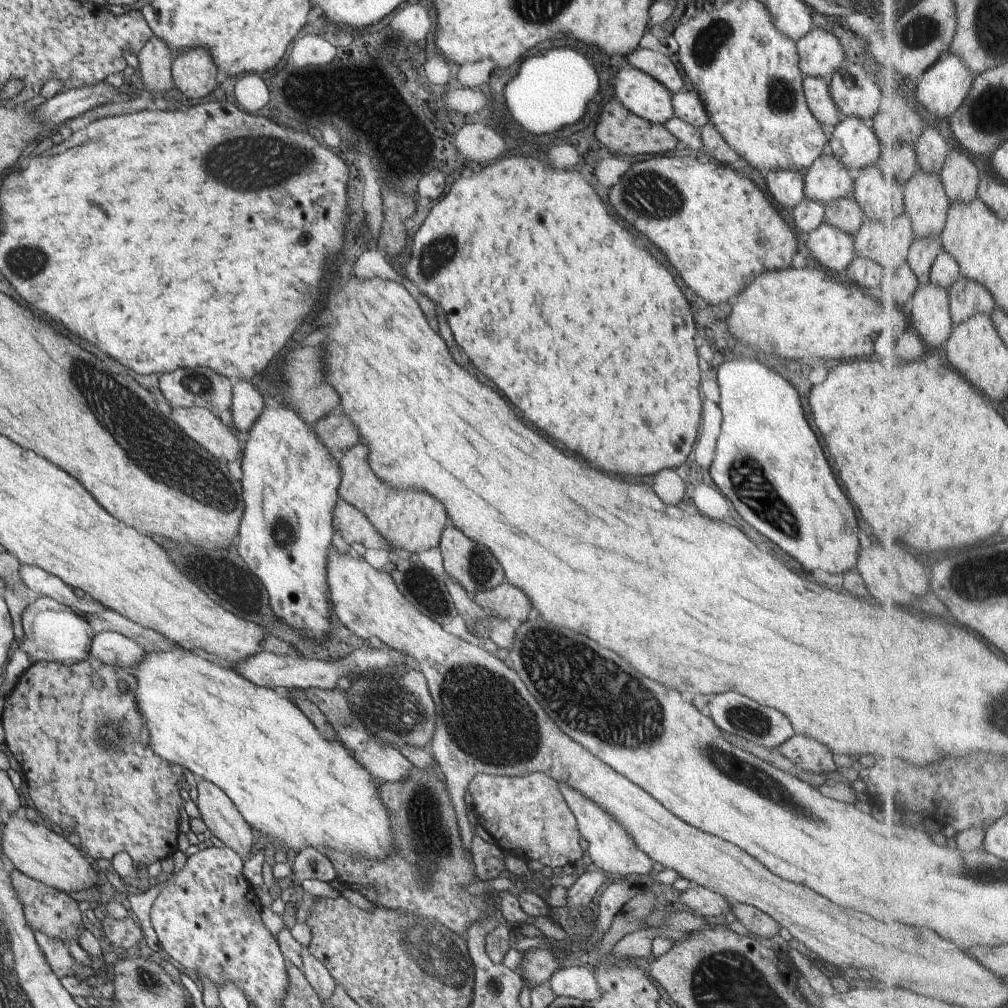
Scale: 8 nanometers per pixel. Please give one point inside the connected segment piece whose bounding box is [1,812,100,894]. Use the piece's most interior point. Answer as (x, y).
(37, 851)

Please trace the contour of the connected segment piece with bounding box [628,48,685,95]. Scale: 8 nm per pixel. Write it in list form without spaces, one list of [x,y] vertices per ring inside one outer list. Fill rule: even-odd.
[[[638,48],[628,54],[629,64],[632,67],[640,69],[662,83],[668,89],[668,92],[676,94],[684,87],[684,78],[680,76],[678,68],[672,63],[669,57],[653,50]]]

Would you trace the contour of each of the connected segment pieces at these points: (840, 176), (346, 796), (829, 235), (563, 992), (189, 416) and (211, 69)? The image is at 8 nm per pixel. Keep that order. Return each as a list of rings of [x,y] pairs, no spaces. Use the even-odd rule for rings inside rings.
[[[832,153],[822,154],[804,172],[805,198],[828,206],[853,192],[853,176]]]
[[[182,648],[172,651],[149,650],[141,663],[132,671],[137,680],[137,705],[139,713],[143,716],[147,729],[149,730],[149,743],[154,752],[168,762],[176,764],[180,769],[190,770],[197,778],[212,781],[219,786],[230,800],[235,804],[242,818],[256,831],[257,835],[264,836],[266,842],[292,848],[300,852],[303,848],[312,847],[324,852],[326,850],[339,852],[358,857],[360,859],[372,859],[382,861],[395,849],[395,832],[391,824],[391,814],[381,799],[379,786],[383,782],[370,774],[362,766],[353,754],[342,745],[339,738],[330,740],[324,738],[323,734],[316,728],[316,725],[282,692],[275,689],[259,687],[240,676],[232,668],[221,668],[208,660],[202,658],[192,651]]]
[[[823,222],[816,230],[811,230],[806,246],[812,260],[822,268],[844,275],[850,263],[855,259],[853,236]]]
[[[568,963],[551,976],[546,983],[556,997],[572,997],[585,1001],[596,1000],[601,993],[591,966],[574,966]]]
[[[184,407],[172,409],[170,420],[186,434],[194,442],[197,442],[200,447],[205,449],[210,455],[214,455],[216,459],[226,458],[229,462],[240,460],[243,455],[244,437],[230,426],[226,426],[222,423],[217,416],[214,416],[208,409],[200,407]]]
[[[190,49],[174,54],[171,75],[176,88],[192,100],[208,96],[218,84],[218,68],[207,49]]]

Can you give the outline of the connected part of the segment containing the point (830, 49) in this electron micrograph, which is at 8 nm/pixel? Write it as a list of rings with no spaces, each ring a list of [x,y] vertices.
[[[818,27],[795,42],[799,67],[805,77],[822,77],[830,82],[833,74],[845,64],[844,51],[838,39]]]

